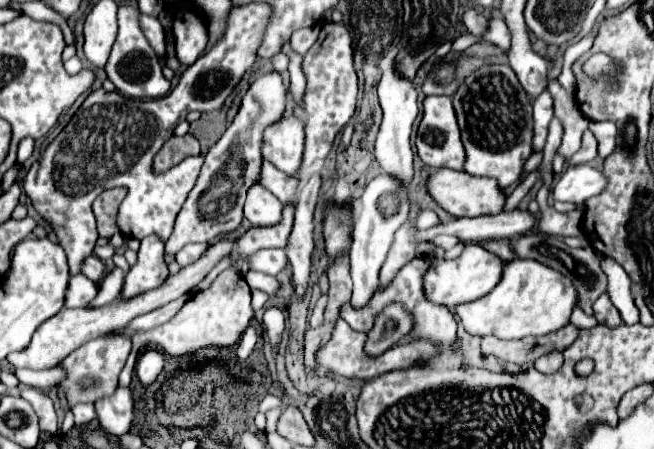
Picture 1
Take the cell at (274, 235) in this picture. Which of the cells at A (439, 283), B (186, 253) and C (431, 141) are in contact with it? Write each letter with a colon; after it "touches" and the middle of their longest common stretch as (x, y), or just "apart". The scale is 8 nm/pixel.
A: apart
B: apart
C: apart

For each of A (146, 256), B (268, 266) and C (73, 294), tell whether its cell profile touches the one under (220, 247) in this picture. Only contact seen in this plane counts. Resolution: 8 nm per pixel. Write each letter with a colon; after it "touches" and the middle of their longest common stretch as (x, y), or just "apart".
A: touches (145, 291)
B: apart
C: touches (75, 308)

